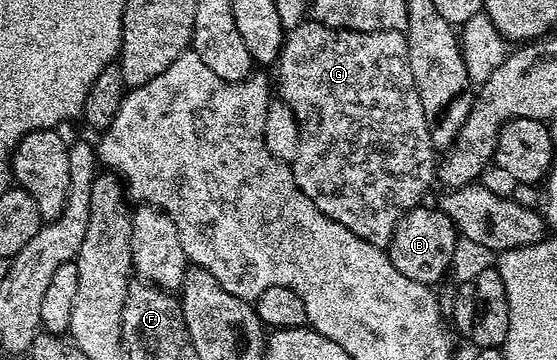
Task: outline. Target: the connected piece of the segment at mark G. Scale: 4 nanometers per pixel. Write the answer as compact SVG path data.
M303 19L295 29L285 34L282 50L276 62L278 69L277 96L290 108L296 117L300 143L296 147L296 155L292 162L294 182L316 203L316 207L328 219L340 223L352 231L360 239L379 247L386 247L394 234L398 221L409 209L419 208L422 196L436 181L436 150L430 142L430 128L424 115L424 107L420 107L420 95L416 91L416 83L412 79L412 67L408 59L408 43L405 32L396 29L377 29L376 31L356 31L355 29L333 29L313 19Z

